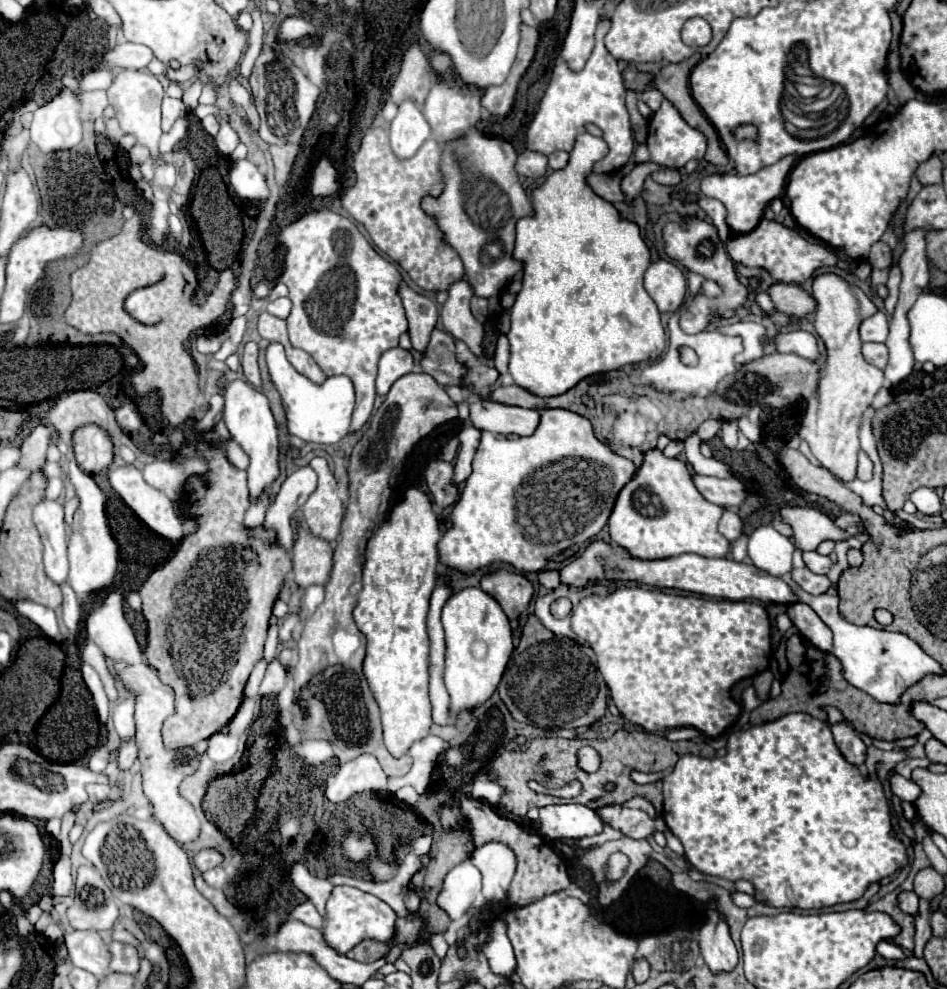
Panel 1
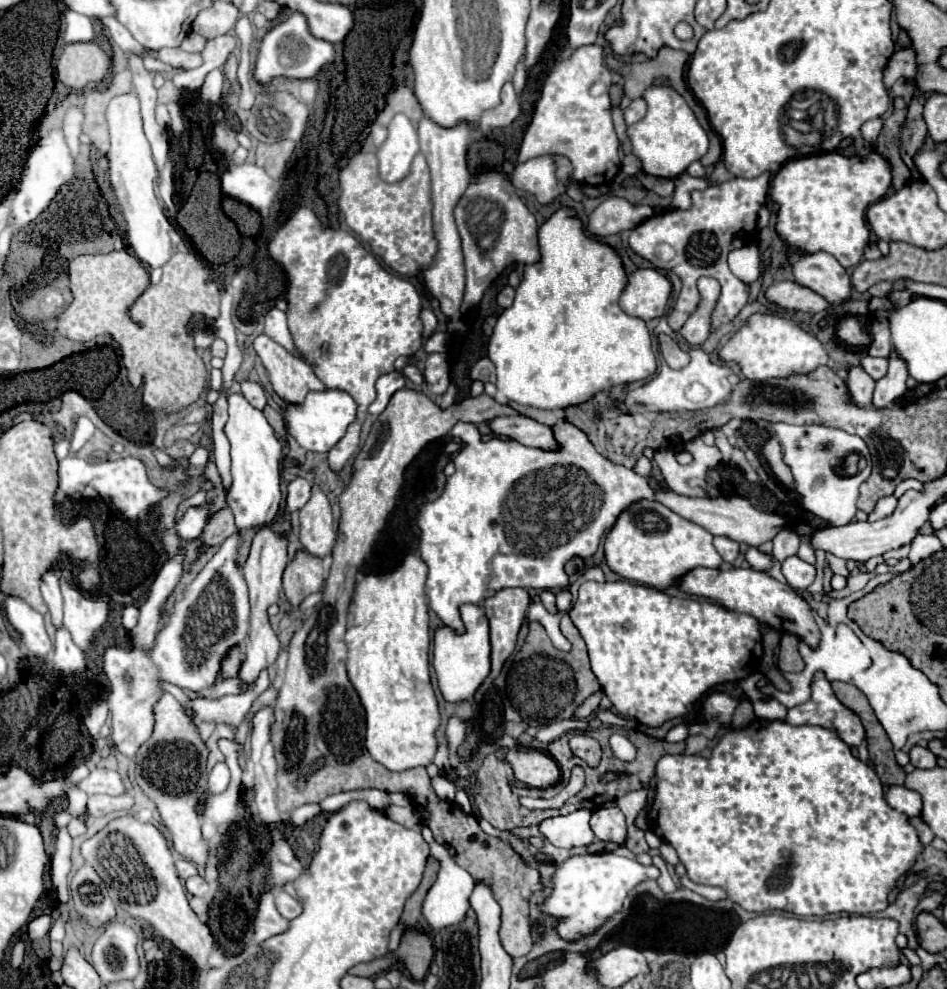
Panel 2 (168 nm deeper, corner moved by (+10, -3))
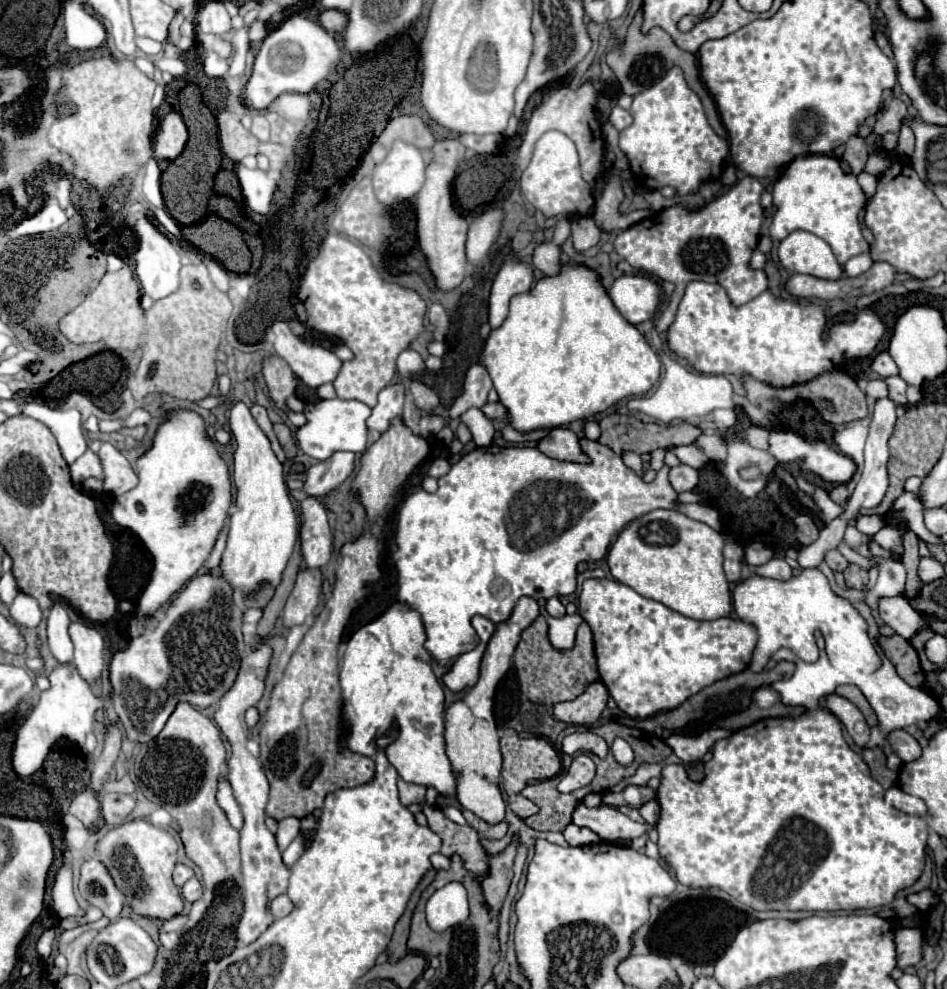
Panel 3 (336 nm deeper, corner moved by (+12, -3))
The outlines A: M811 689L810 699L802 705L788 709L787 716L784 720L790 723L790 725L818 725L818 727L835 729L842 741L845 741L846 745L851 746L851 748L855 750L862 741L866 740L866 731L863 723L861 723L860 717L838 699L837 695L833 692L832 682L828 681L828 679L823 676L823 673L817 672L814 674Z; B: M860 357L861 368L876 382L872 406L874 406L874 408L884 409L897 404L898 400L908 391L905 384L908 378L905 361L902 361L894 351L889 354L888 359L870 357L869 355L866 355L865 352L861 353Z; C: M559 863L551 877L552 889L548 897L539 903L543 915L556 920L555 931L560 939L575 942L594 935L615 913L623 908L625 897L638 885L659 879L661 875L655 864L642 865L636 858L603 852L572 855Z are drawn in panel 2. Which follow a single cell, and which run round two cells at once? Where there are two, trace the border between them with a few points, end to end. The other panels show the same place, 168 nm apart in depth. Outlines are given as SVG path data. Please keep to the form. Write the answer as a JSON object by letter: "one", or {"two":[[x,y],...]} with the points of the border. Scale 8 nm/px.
{"A":"one","B":{"two":[[888,359],[887,371],[876,382]]},"C":"one"}

